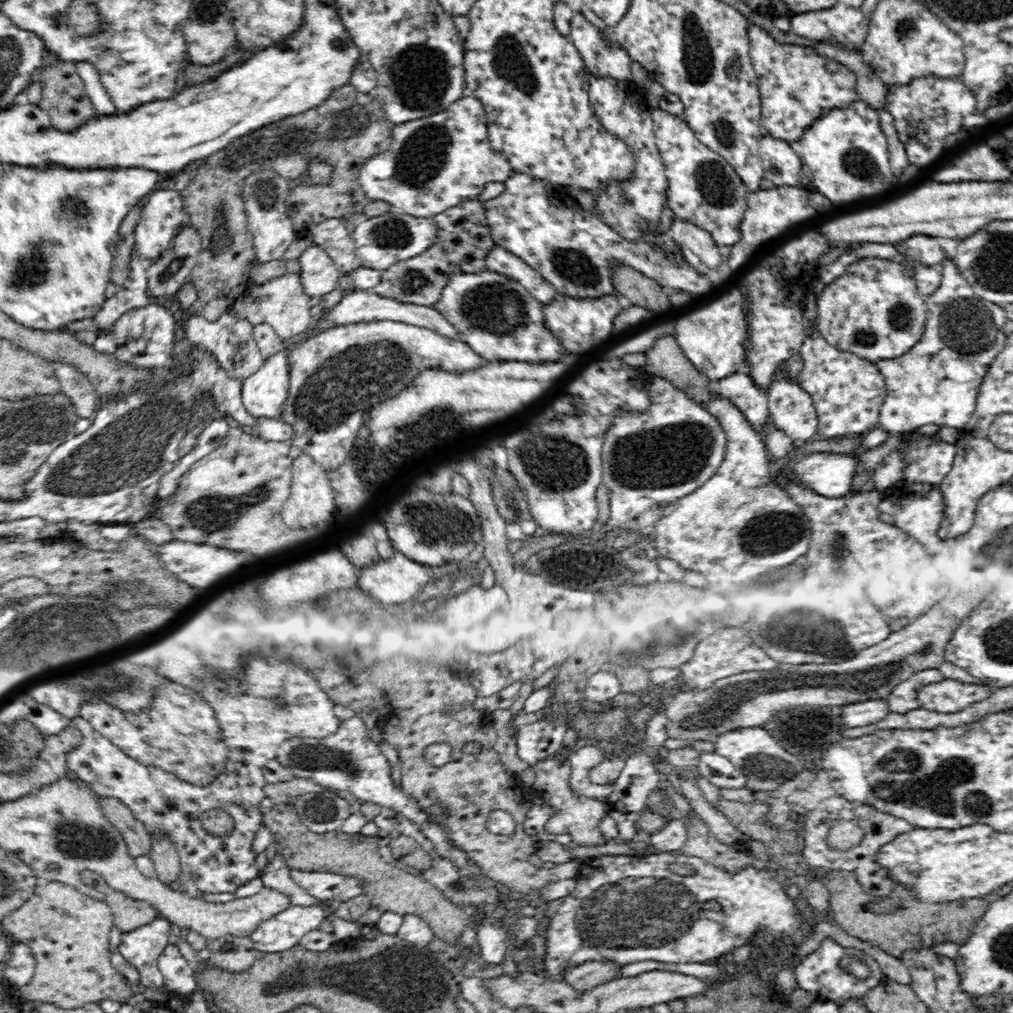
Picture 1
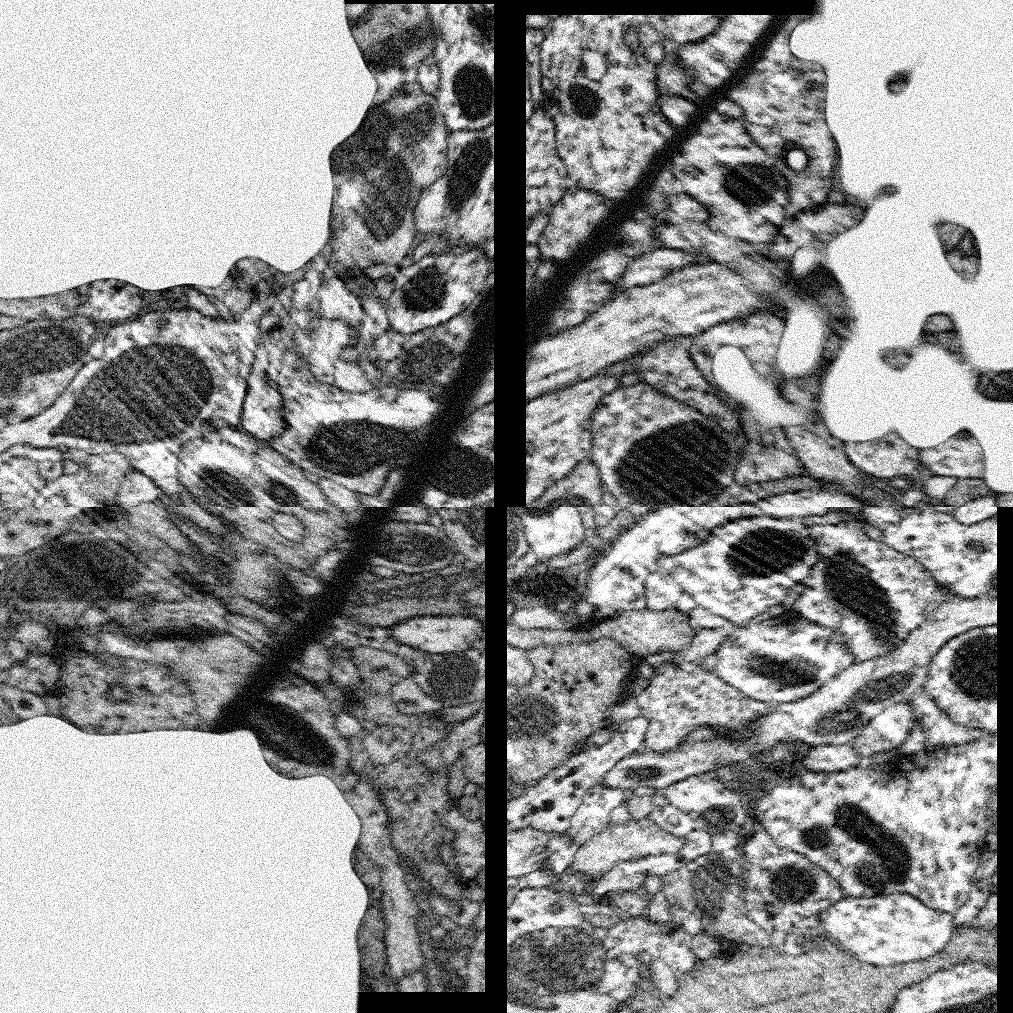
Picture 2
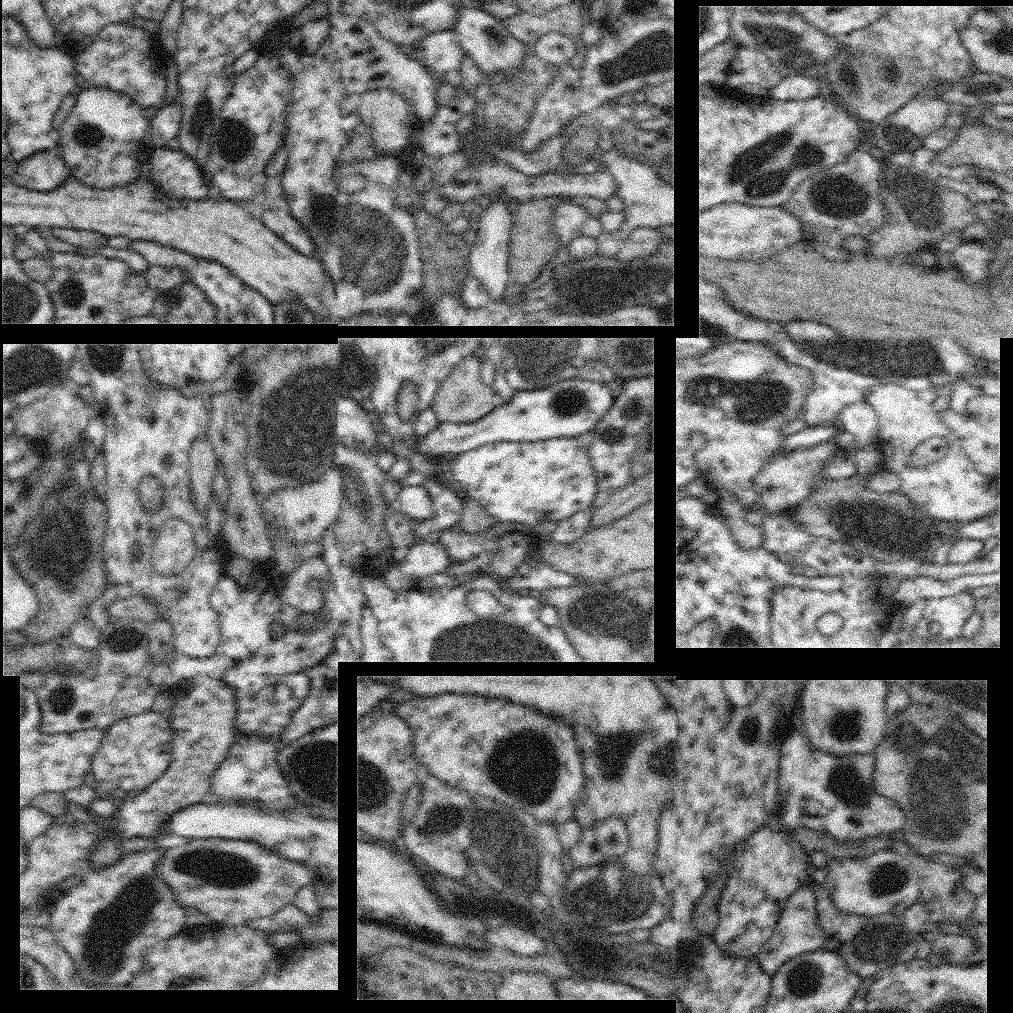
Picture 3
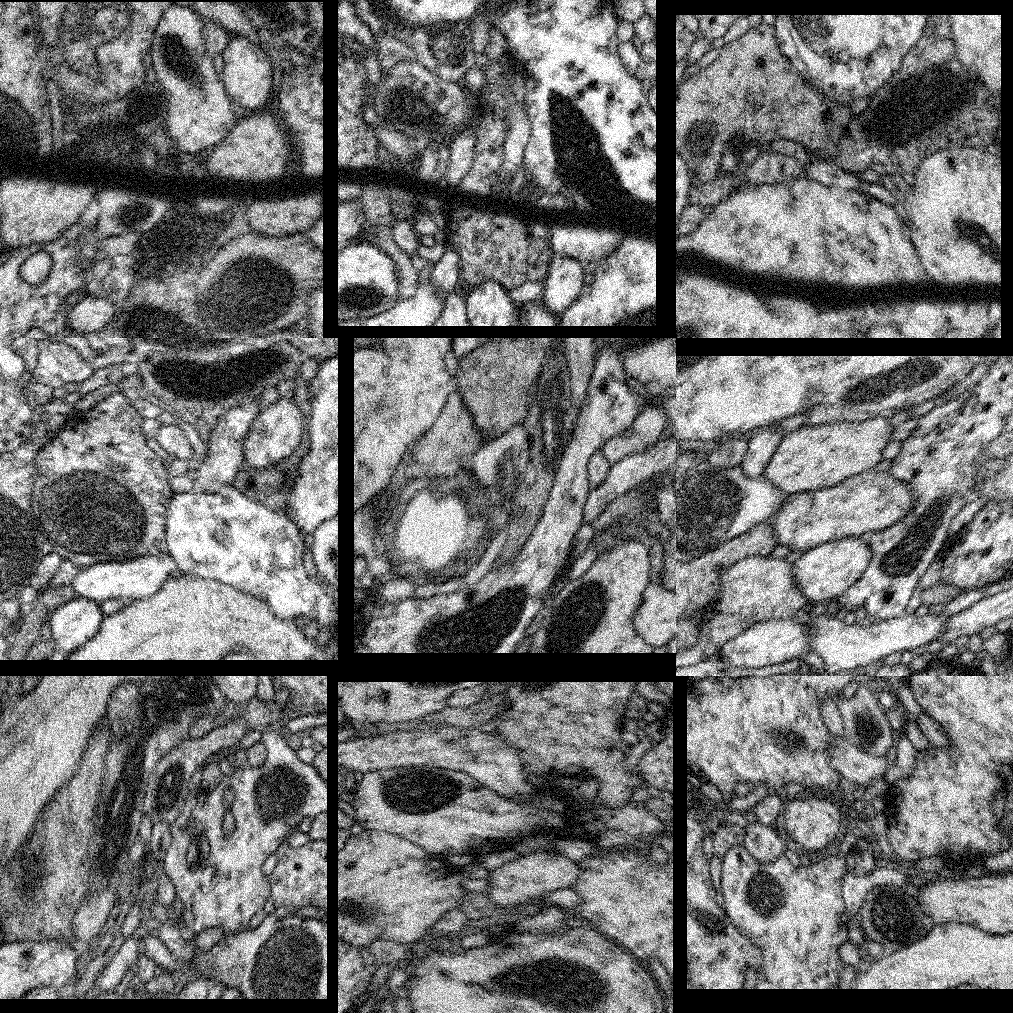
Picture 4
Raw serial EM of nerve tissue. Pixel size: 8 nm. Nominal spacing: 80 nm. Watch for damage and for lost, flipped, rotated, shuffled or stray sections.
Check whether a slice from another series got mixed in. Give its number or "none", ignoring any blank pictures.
4

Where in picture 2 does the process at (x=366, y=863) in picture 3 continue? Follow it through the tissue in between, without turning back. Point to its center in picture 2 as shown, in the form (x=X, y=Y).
(x=617, y=581)

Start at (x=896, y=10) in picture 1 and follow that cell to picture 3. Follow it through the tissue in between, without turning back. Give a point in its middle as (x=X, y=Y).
(x=13, y=0)

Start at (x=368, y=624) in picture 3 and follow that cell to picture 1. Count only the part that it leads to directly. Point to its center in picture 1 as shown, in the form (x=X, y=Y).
(x=269, y=389)

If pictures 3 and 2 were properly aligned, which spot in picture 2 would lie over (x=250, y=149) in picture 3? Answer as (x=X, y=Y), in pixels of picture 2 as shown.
(x=725, y=193)

